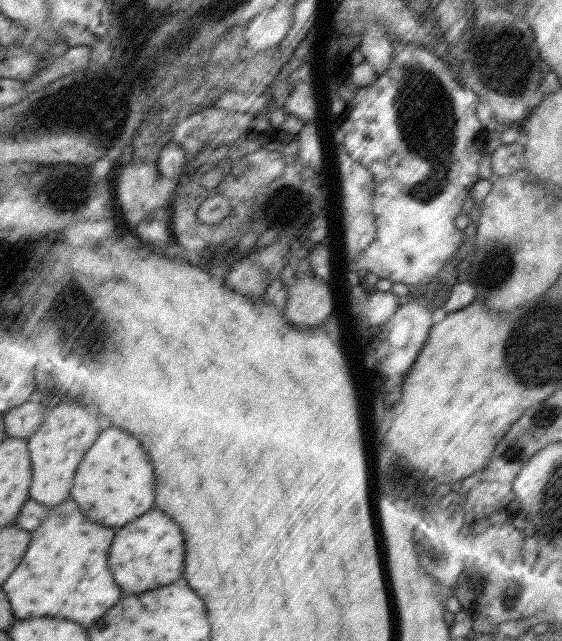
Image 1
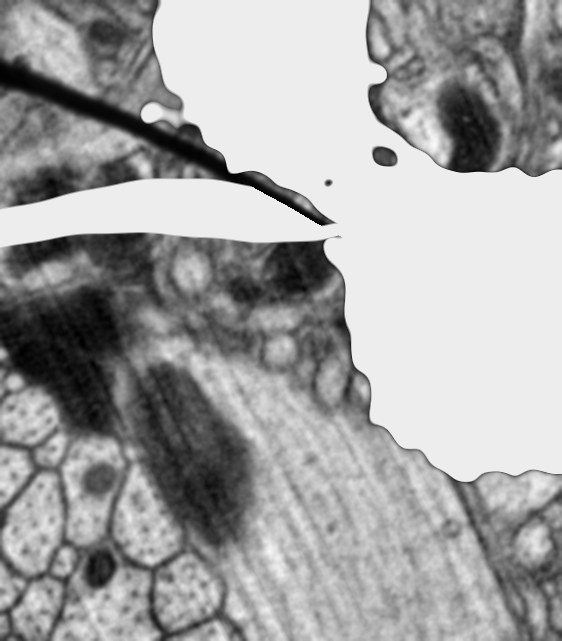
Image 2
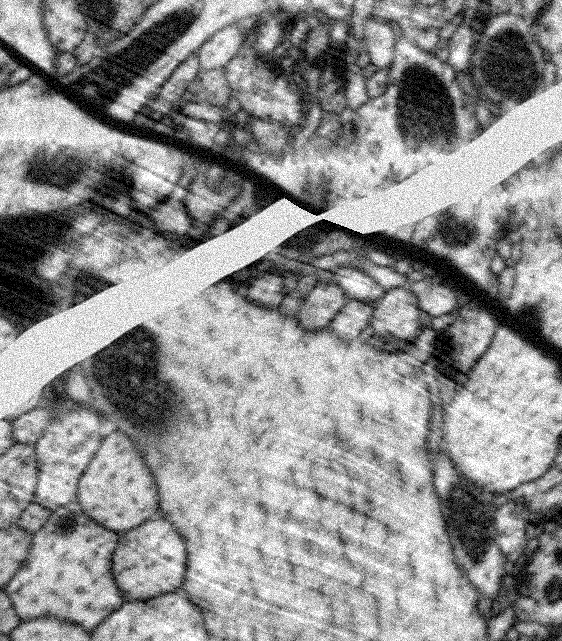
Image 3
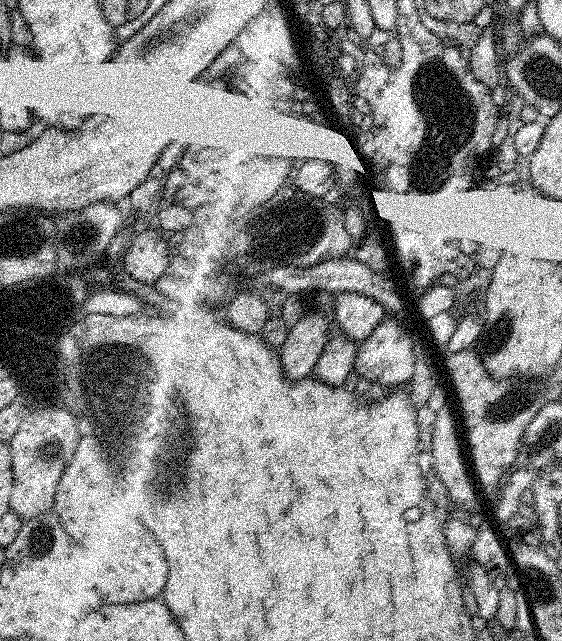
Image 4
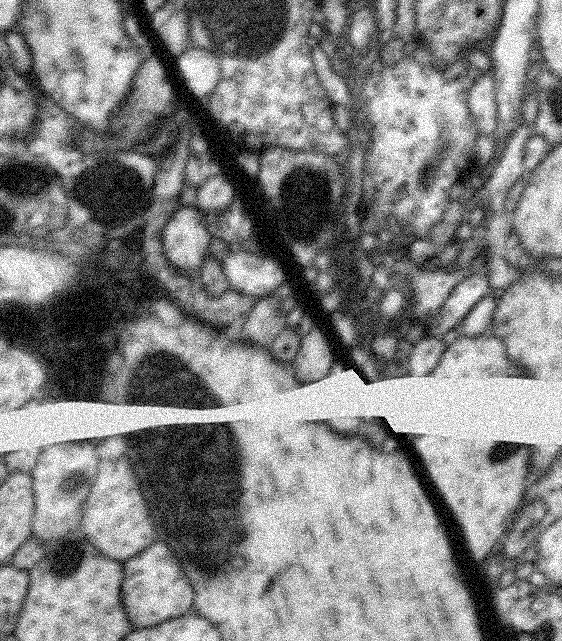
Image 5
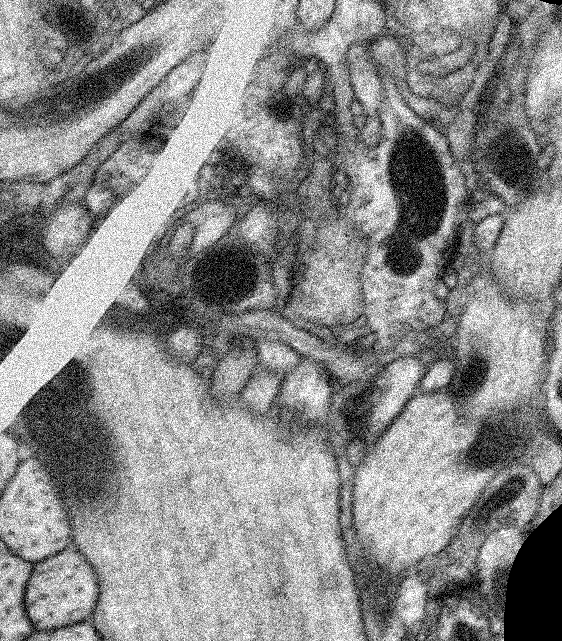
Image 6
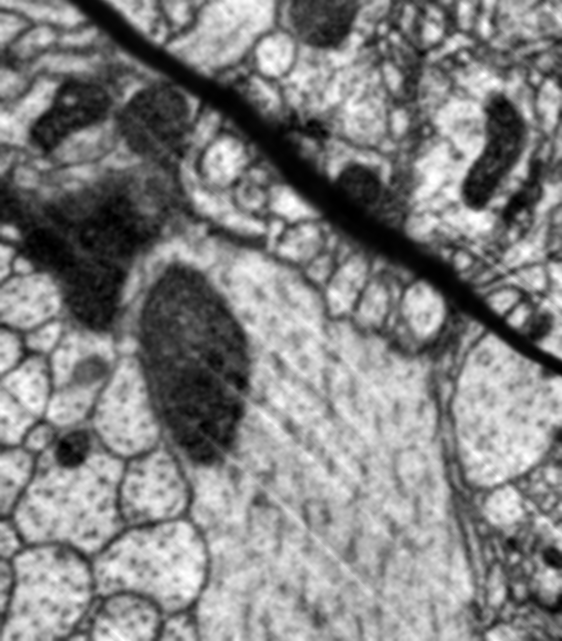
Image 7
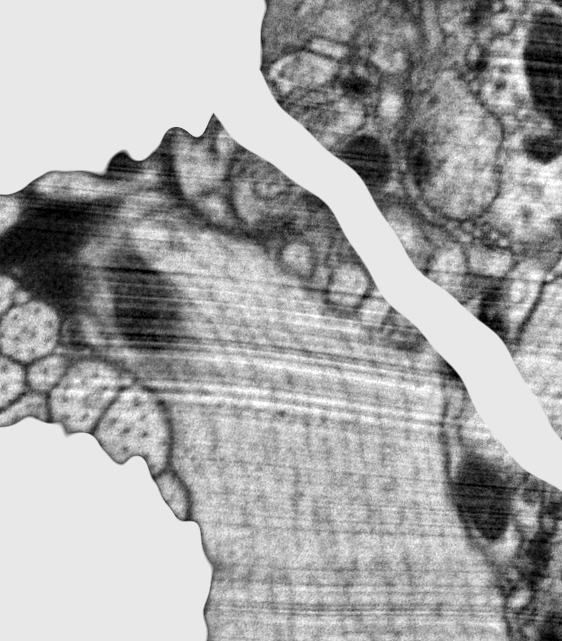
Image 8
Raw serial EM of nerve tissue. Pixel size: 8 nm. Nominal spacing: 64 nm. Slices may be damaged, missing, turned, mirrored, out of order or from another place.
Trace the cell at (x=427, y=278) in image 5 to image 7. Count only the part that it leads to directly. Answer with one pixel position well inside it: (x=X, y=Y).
(x=534, y=280)

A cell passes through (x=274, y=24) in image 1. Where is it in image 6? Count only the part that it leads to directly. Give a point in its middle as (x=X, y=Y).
(x=186, y=79)

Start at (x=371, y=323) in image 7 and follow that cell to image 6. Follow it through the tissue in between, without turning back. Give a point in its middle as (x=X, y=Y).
(x=264, y=391)

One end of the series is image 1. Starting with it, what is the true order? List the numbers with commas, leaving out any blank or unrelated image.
1, 8, 3, 6, 4, 2, 7, 5

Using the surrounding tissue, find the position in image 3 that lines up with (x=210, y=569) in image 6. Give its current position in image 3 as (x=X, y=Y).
(x=298, y=513)

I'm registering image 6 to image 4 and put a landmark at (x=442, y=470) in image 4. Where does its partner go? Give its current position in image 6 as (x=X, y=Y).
(x=360, y=531)

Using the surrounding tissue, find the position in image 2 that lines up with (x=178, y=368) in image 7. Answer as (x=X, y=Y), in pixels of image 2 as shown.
(x=189, y=473)

